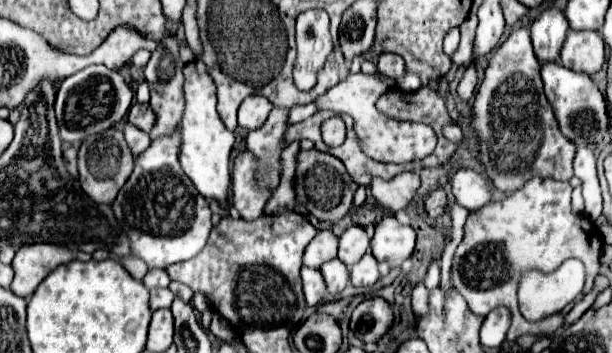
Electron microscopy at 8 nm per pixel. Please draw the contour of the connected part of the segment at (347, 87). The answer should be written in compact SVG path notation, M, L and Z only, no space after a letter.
M348 74L346 80L330 88L326 94L316 98L318 110L334 110L336 114L348 114L354 118L354 128L360 132L364 148L370 158L406 164L414 160L422 160L432 154L436 148L436 134L426 124L414 124L414 122L396 122L386 118L376 110L376 100L384 94L384 90L390 90L394 86L394 80L384 74Z

